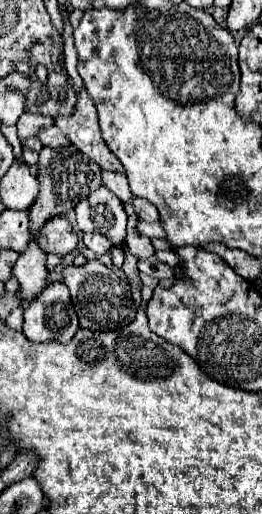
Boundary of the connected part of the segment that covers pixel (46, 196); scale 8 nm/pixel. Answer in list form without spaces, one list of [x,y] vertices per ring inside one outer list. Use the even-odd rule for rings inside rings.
[[[73,144],[63,148],[43,146],[39,152],[37,166],[39,166],[37,180],[41,184],[41,190],[35,204],[29,208],[33,230],[39,230],[47,218],[73,210],[81,198],[87,198],[93,190],[103,186],[101,166],[97,166],[97,162],[93,162],[91,158],[85,158],[85,154],[81,154]]]

